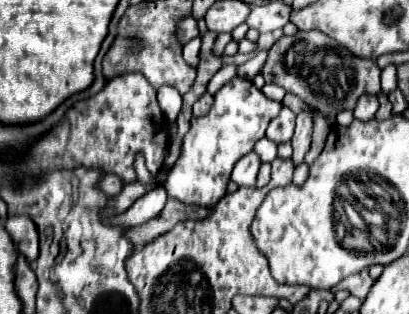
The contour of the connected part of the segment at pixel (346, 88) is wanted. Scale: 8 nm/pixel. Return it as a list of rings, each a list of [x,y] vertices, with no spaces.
[[[307,30],[301,36],[279,38],[269,50],[269,58],[261,74],[265,82],[277,84],[287,92],[297,94],[307,106],[319,110],[321,114],[339,114],[347,108],[353,110],[361,94],[377,94],[381,88],[381,70],[373,60],[353,56],[347,52],[347,48],[319,30]]]

